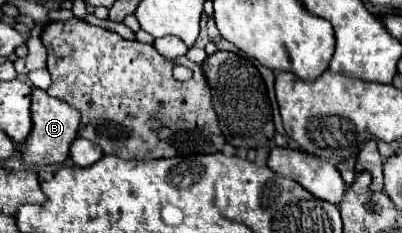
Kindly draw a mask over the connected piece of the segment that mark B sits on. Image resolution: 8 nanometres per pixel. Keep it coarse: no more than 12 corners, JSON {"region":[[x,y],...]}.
{"region":[[32,90],[28,164],[58,164],[78,136],[80,112]]}

